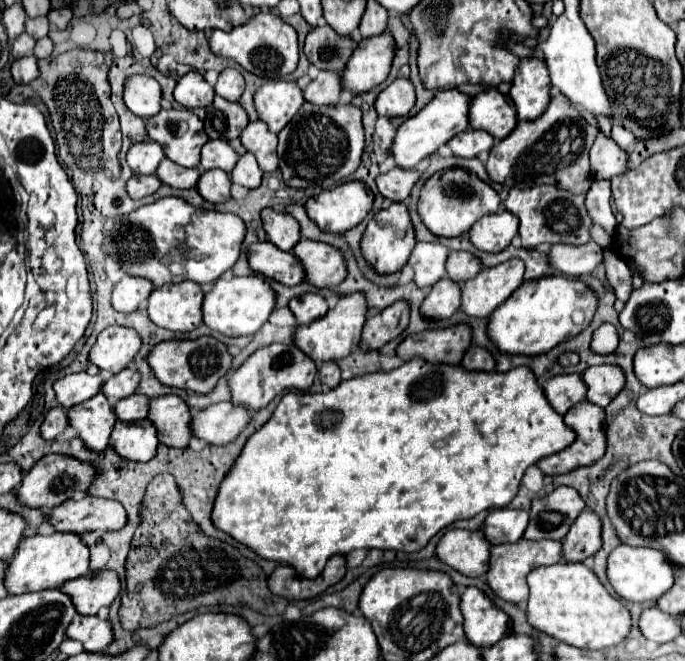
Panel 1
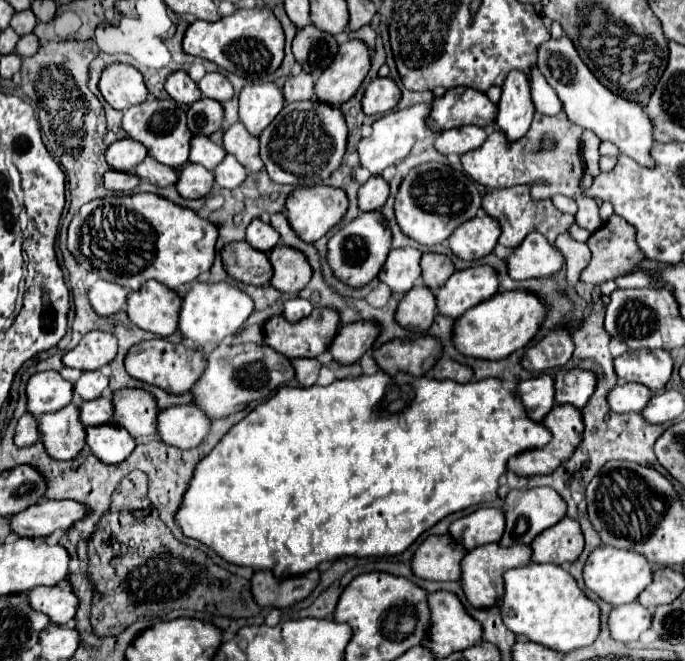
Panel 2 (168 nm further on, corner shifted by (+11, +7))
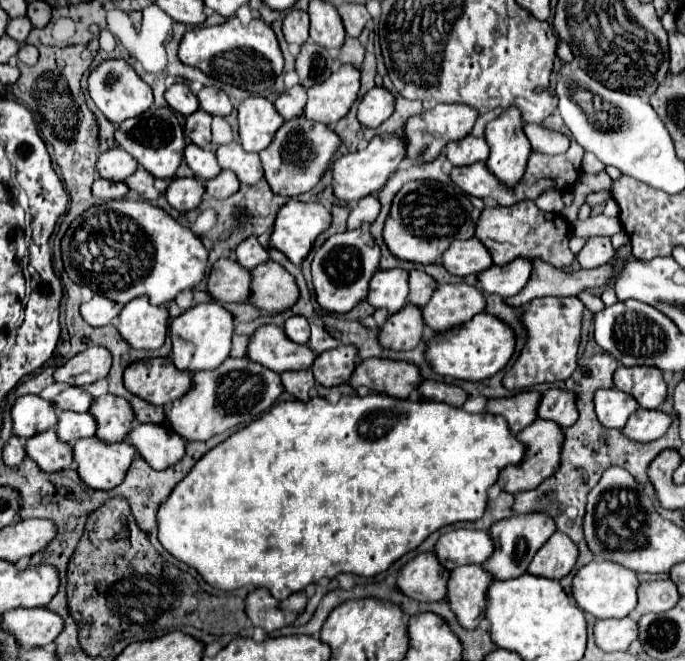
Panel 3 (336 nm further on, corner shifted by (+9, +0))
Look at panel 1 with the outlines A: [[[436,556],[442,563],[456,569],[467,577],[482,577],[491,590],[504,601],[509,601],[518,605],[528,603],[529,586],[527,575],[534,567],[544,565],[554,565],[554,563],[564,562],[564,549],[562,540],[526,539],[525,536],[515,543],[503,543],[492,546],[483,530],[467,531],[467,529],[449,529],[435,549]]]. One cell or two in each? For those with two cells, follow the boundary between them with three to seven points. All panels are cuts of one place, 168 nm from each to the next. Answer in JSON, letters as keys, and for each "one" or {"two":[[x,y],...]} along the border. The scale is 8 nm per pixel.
{"A":{"two":[[492,546],[488,561],[485,576]]}}

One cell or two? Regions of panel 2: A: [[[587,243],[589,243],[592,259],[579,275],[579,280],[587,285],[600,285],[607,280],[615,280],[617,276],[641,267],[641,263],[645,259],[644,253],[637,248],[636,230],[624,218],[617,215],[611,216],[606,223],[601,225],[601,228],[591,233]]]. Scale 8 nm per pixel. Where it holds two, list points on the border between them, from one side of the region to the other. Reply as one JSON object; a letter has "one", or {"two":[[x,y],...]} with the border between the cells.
{"A":"one"}

